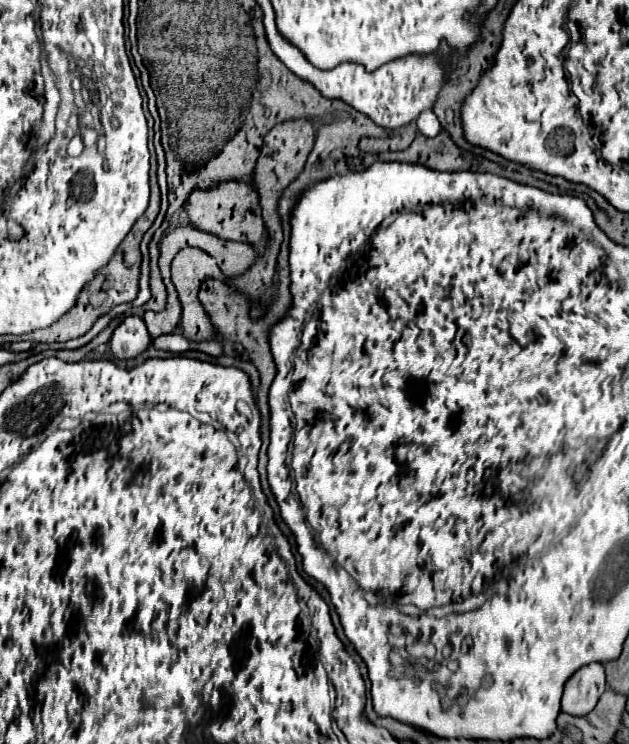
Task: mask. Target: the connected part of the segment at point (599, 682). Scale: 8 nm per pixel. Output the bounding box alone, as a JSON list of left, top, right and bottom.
[561,665,605,715]

